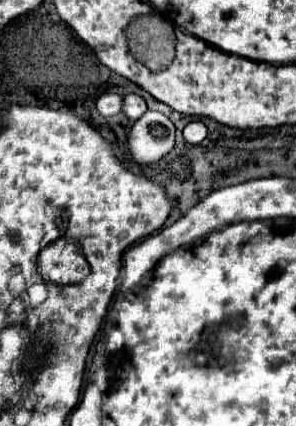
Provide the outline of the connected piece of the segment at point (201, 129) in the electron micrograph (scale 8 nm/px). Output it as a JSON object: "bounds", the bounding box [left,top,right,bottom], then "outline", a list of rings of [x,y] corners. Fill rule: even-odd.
{"bounds":[183,122,207,144],"outline":[[[189,122],[183,130],[183,138],[189,144],[201,144],[205,136],[207,136],[207,128],[205,128],[203,122]]]}

